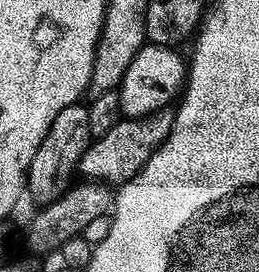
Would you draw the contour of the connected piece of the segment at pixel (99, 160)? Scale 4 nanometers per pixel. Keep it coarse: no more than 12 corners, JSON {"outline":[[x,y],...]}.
{"outline":[[174,111],[121,118],[82,154],[87,180],[139,175],[174,124]]}

